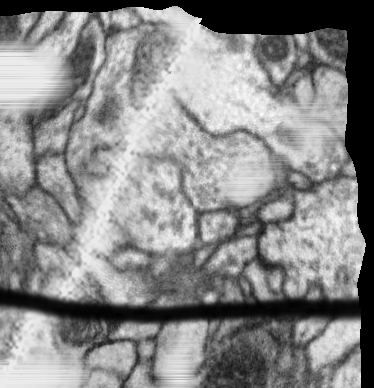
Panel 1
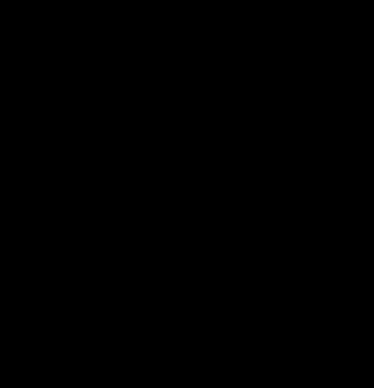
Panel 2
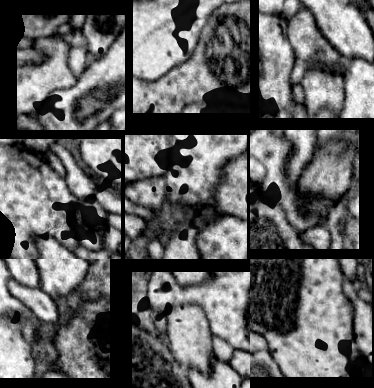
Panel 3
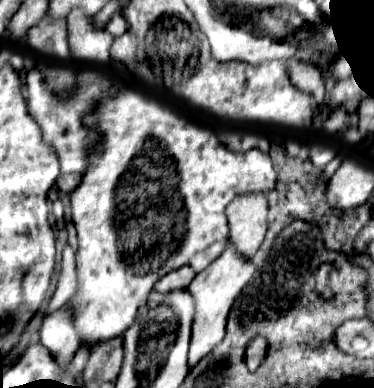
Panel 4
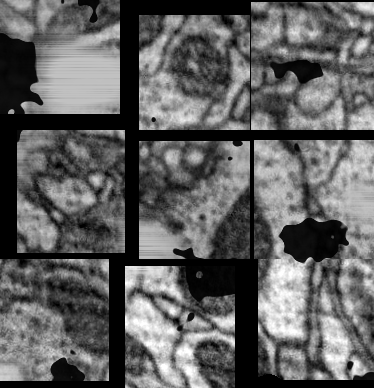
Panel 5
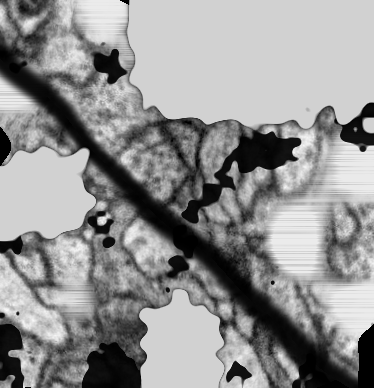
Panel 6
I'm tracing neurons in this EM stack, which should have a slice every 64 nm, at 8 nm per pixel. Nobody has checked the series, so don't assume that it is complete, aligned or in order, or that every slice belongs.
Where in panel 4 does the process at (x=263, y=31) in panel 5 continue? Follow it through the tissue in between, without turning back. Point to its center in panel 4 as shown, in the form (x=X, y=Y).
(x=85, y=45)

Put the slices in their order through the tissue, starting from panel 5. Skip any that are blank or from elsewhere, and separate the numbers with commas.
5, 4, 3, 1, 6

